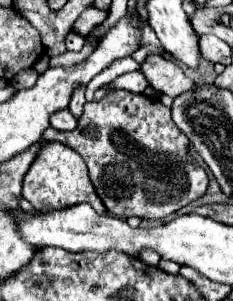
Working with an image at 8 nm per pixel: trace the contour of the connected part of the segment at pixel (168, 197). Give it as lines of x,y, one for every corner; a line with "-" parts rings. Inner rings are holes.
124,89
108,91
100,101
92,101
84,105
84,113
78,119
78,127
70,133
56,131
48,127
42,135
44,141
58,141
70,149
74,149
84,163
88,165
90,181
100,195
108,213
116,217
140,217
140,219
166,219
186,207
188,203
200,199
208,189
208,175
204,169
196,167
188,151
188,139
184,133
172,123
170,107
162,105
160,99
148,95
136,95

